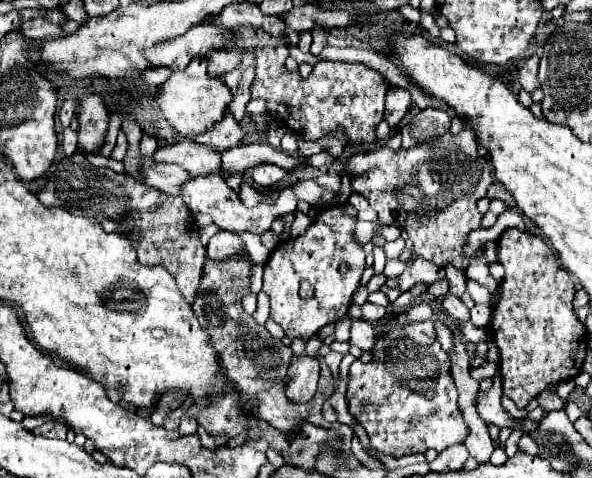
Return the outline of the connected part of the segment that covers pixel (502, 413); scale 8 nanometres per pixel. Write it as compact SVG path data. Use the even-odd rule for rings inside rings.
M496 372L496 376L492 378L492 388L488 392L478 392L476 398L476 406L478 406L478 414L482 416L482 420L486 424L494 424L498 428L516 428L516 418L510 416L504 408L502 408L502 378L500 372Z

